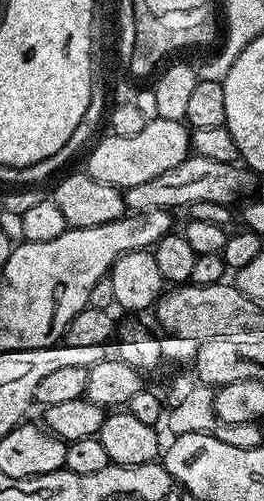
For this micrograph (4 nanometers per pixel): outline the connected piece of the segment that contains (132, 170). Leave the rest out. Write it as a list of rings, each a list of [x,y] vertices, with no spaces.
[[[157,116],[147,120],[144,131],[131,137],[106,135],[98,146],[95,144],[89,150],[85,172],[100,183],[108,183],[123,191],[131,189],[136,187],[136,183],[144,183],[147,179],[156,179],[156,175],[164,175],[164,171],[172,171],[172,167],[191,156],[190,134],[191,130],[183,122]]]

